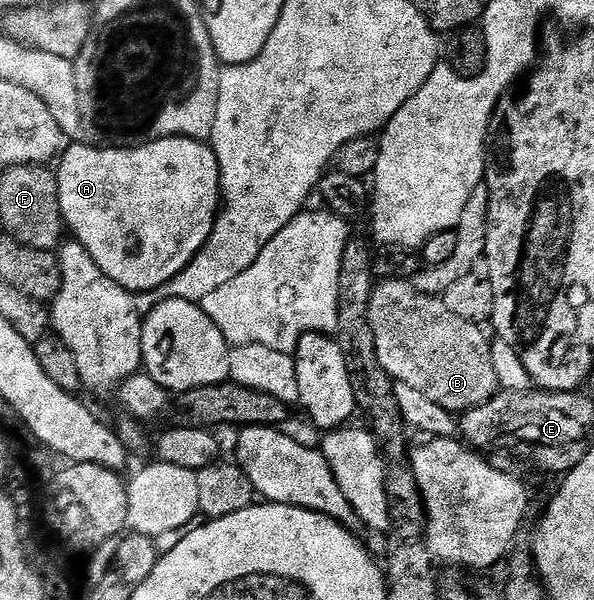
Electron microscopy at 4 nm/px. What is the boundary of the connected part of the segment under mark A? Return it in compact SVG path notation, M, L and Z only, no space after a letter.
M160 138L142 146L68 147L56 166L58 209L65 226L74 230L73 238L88 249L92 261L112 281L131 293L154 291L172 281L198 256L218 219L222 199L220 165L209 142Z

